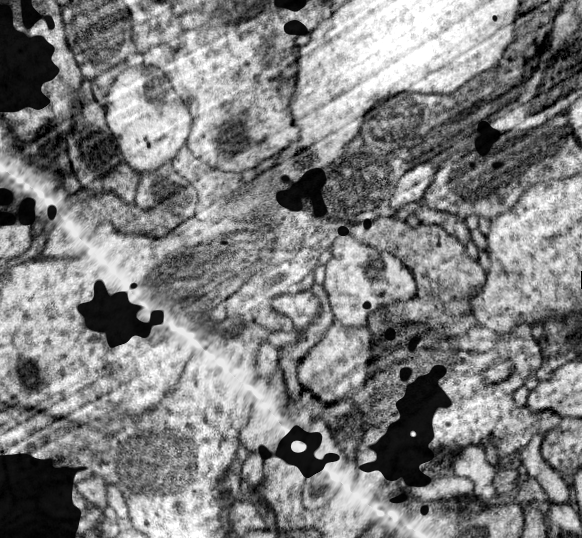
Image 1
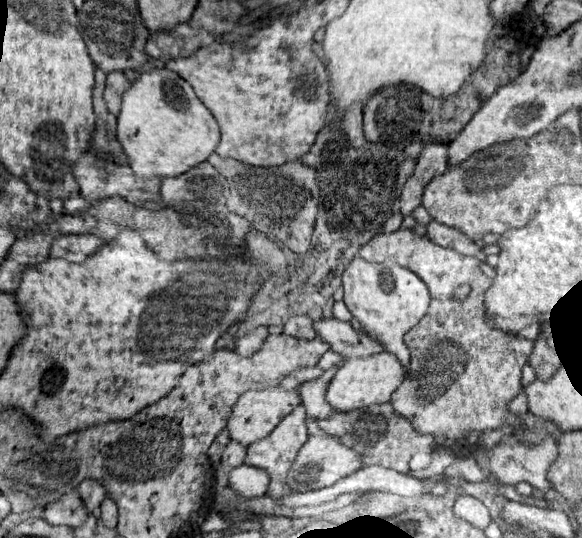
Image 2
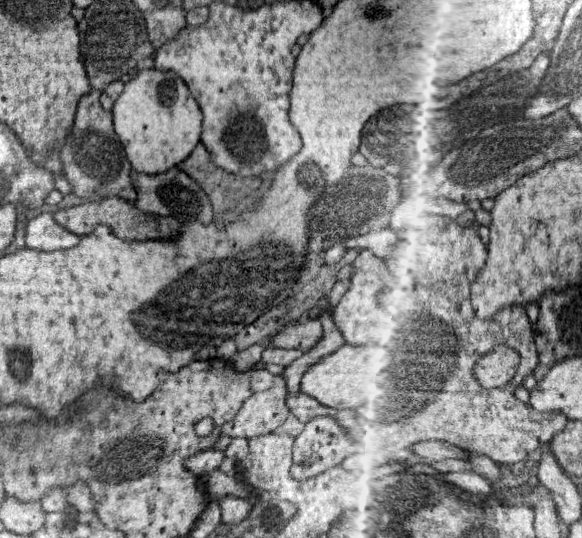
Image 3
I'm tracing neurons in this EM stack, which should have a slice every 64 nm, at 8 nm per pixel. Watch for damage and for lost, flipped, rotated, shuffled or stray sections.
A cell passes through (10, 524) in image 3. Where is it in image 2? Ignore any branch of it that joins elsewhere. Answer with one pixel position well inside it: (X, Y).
(69, 510)

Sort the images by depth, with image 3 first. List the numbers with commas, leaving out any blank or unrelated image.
3, 1, 2

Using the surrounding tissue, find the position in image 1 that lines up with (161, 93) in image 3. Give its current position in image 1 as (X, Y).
(148, 89)

